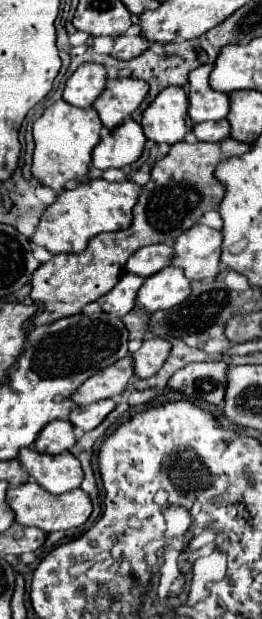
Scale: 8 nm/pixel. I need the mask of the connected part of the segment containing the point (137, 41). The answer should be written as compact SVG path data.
M137 34L137 36L117 36L115 38L115 48L111 50L111 56L119 58L119 60L131 60L137 58L137 54L143 54L153 42L147 42L145 36Z

